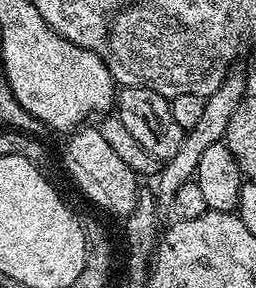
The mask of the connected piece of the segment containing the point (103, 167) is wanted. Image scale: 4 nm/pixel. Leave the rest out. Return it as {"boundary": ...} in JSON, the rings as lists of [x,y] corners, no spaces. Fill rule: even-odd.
{"boundary":[[[87,124],[74,131],[67,142],[67,151],[63,154],[63,162],[71,173],[79,190],[95,206],[116,214],[119,220],[125,220],[132,212],[139,199],[140,179],[124,164],[94,125]]]}

